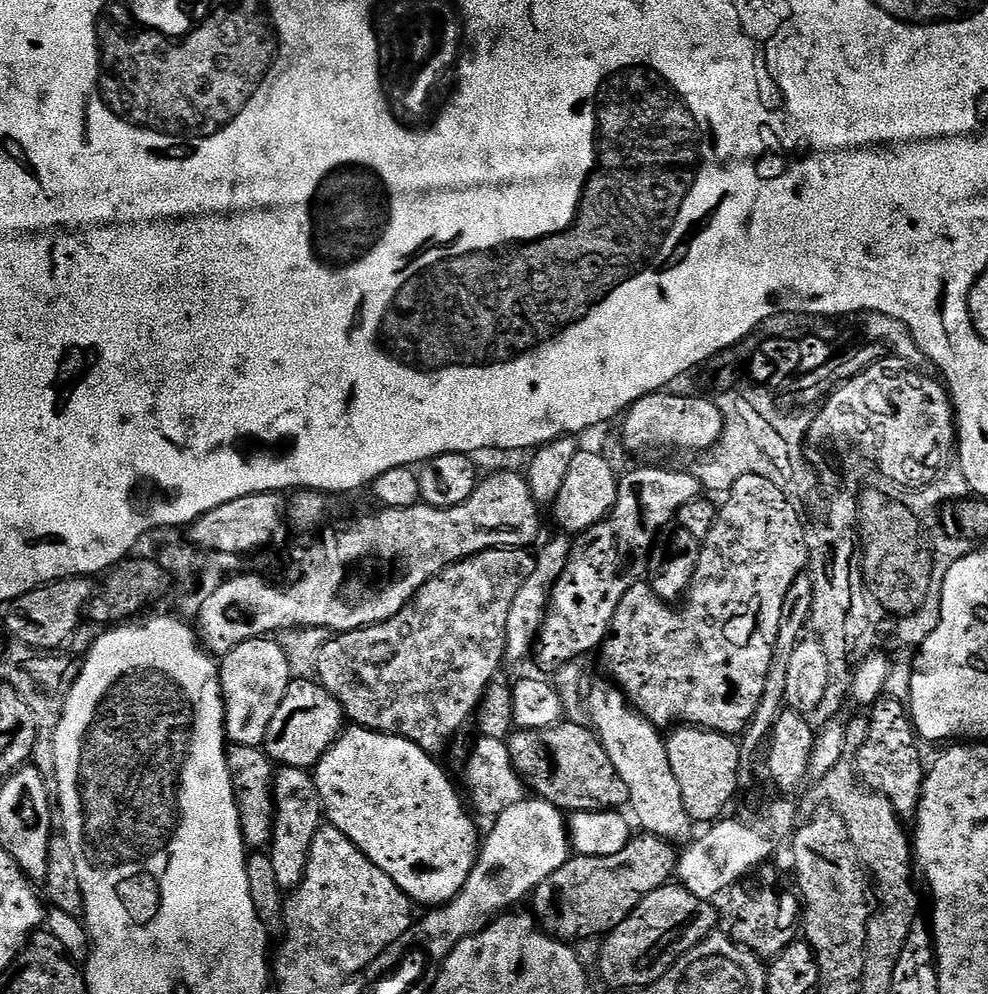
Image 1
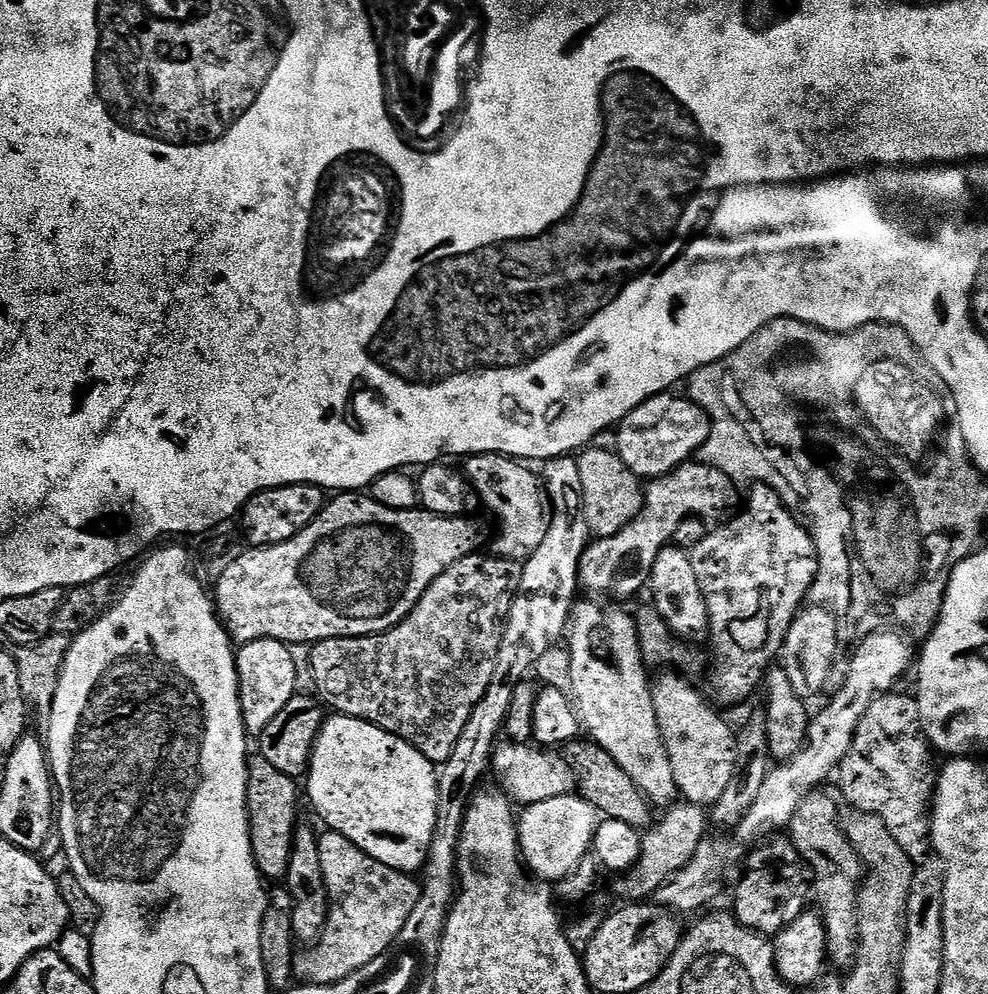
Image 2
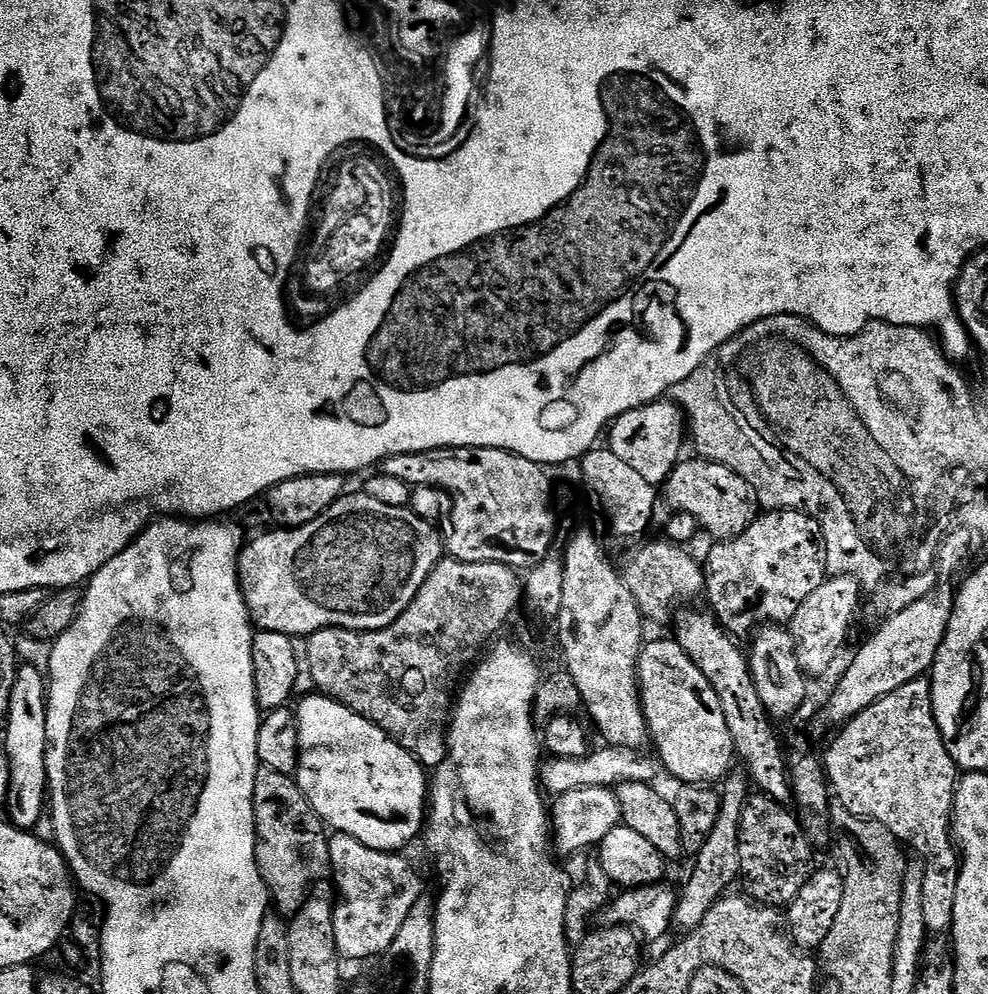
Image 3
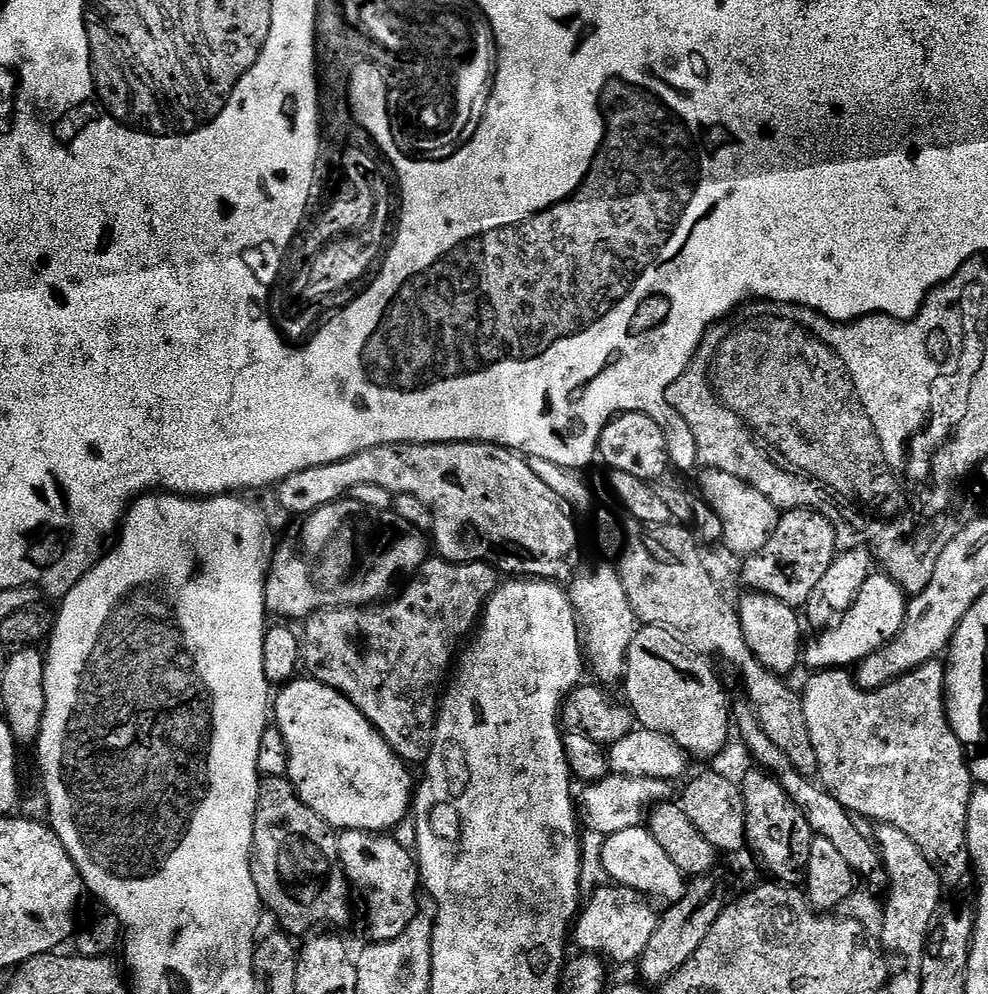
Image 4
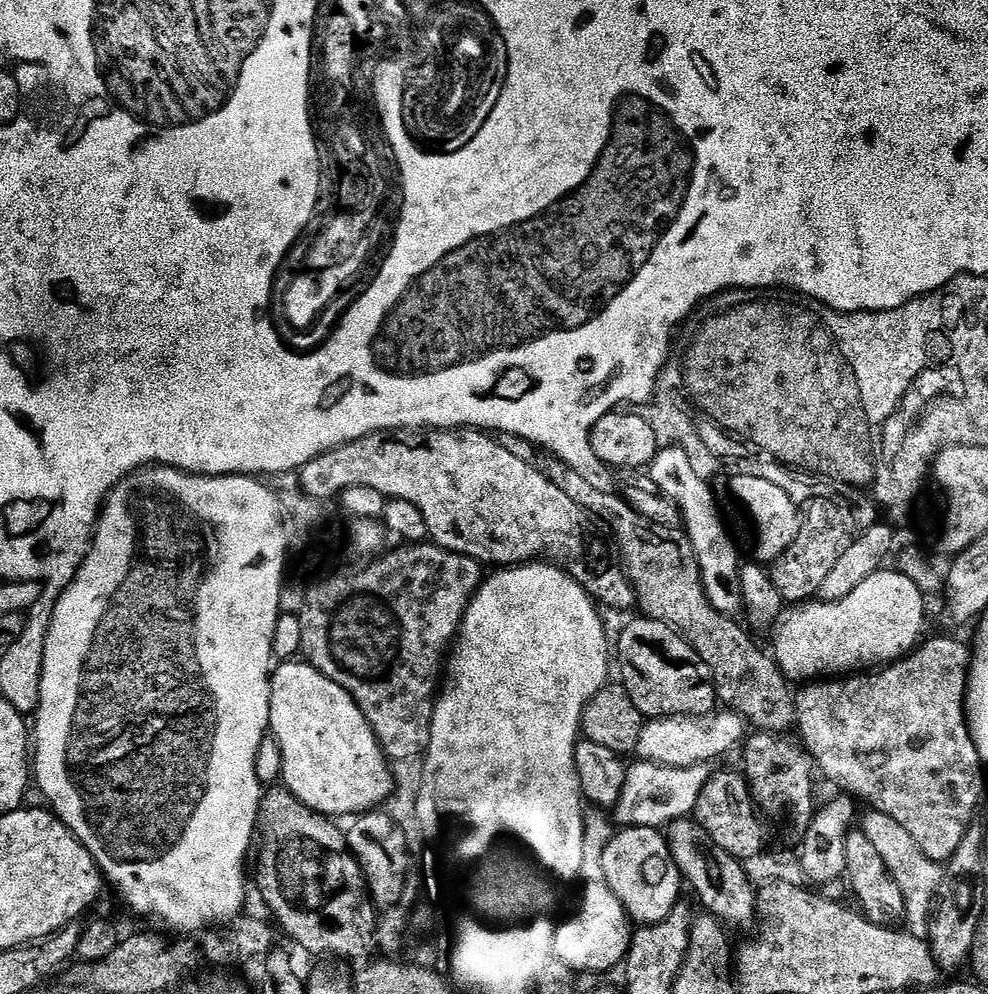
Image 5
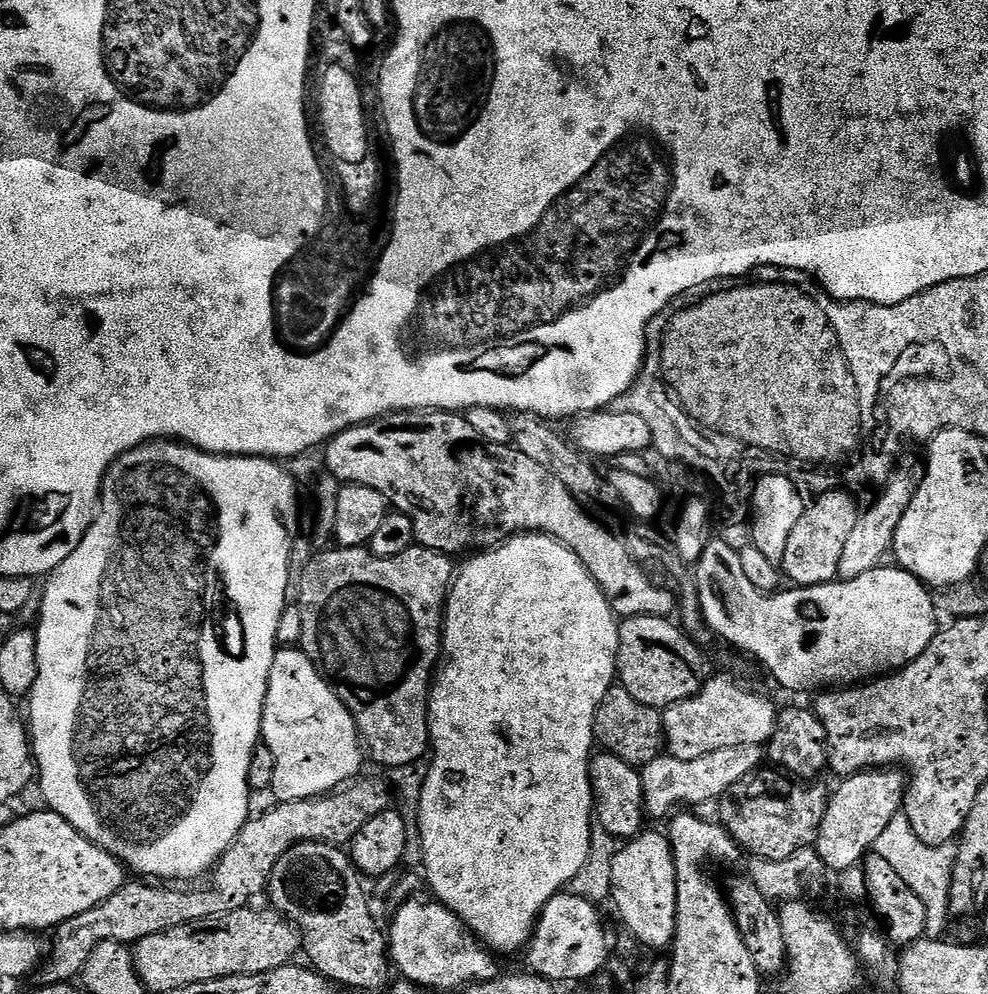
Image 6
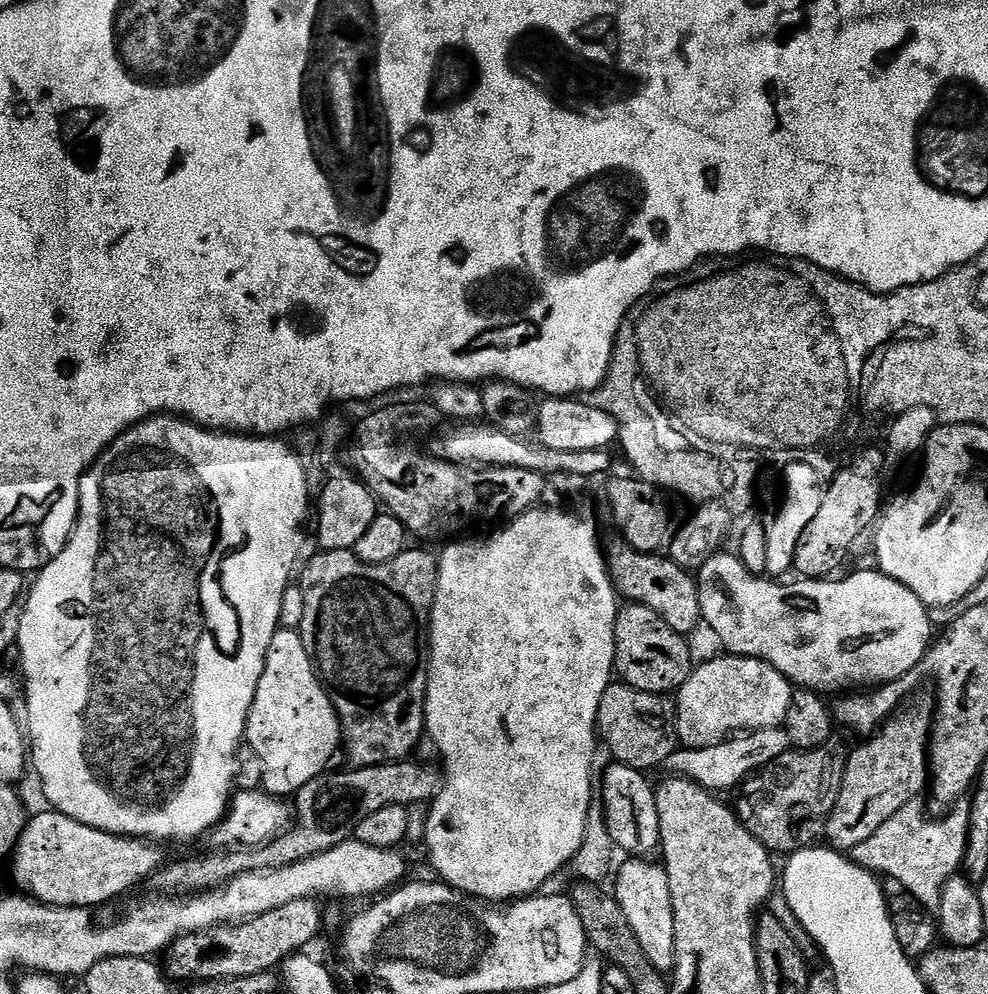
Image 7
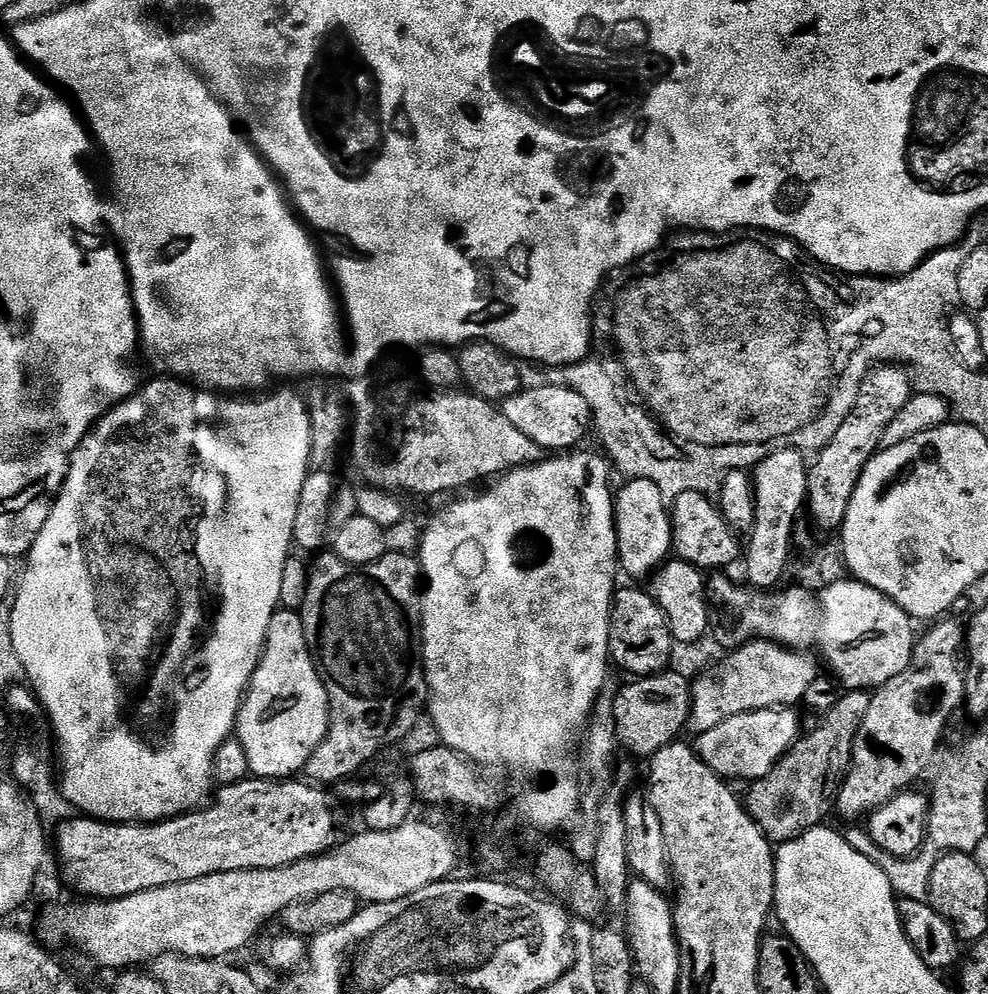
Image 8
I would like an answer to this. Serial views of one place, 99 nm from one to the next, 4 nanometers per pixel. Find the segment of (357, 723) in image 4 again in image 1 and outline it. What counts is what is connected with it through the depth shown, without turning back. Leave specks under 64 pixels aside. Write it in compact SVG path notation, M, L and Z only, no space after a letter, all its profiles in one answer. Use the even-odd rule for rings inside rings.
M348 726L340 733L340 737L332 745L332 749L316 763L314 779L320 800L324 804L327 823L331 827L342 830L342 834L346 834L346 838L350 838L350 842L354 842L354 846L361 848L366 854L366 858L370 858L370 862L374 862L383 872L390 874L390 878L394 878L396 885L417 905L441 906L451 903L462 890L466 880L470 878L471 871L475 869L477 857L481 851L482 836L481 833L476 833L476 824L468 817L469 809L466 807L462 796L462 801L460 801L460 796L456 793L451 778L432 760L435 759L429 753L423 752L419 746L406 738L387 736L384 732L371 732L369 728Z

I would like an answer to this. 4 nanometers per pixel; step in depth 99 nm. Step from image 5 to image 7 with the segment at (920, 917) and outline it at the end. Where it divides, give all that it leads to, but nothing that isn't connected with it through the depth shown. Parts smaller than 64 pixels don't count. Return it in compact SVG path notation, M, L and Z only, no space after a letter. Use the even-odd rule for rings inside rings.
M919 799L906 802L898 814L886 818L862 845L862 863L873 873L885 872L888 880L897 880L905 893L924 908L939 909L940 895L949 879L961 871L968 841L969 805L961 802L943 818L933 818Z

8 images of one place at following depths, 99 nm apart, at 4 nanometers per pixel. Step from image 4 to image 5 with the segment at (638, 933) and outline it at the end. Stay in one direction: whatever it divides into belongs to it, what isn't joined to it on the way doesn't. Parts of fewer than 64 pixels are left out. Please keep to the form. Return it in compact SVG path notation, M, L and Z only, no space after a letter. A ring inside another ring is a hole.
M585 883L583 888L584 893L580 896L576 913L555 925L551 955L556 955L557 962L572 972L608 972L611 968L619 969L628 954L634 931L628 911L608 884Z

